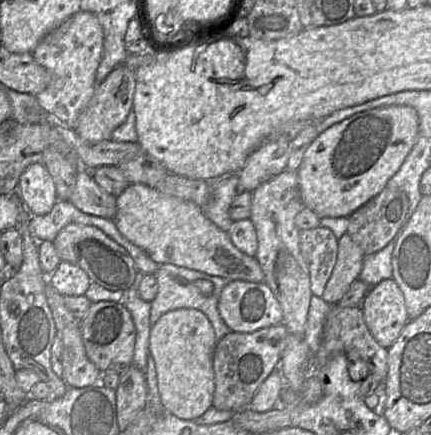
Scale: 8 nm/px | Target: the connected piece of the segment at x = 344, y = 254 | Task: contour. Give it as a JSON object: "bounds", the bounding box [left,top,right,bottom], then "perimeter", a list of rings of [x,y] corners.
{"bounds":[322,232,364,305],"perimeter":[[[347,232],[338,240],[336,264],[322,296],[327,303],[336,305],[350,285],[359,279],[364,257],[364,251]]]}

